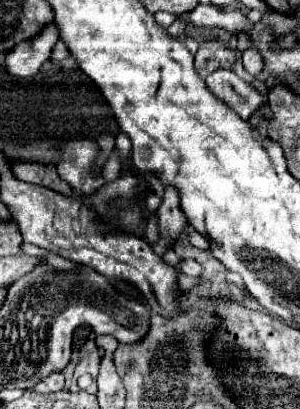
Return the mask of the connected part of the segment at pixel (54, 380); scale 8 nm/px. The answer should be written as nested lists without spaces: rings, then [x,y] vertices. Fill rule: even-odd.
[[[51,373],[45,381],[41,381],[35,387],[31,387],[29,391],[33,391],[33,393],[55,393],[55,391],[63,389],[63,383],[65,383],[63,373]]]

